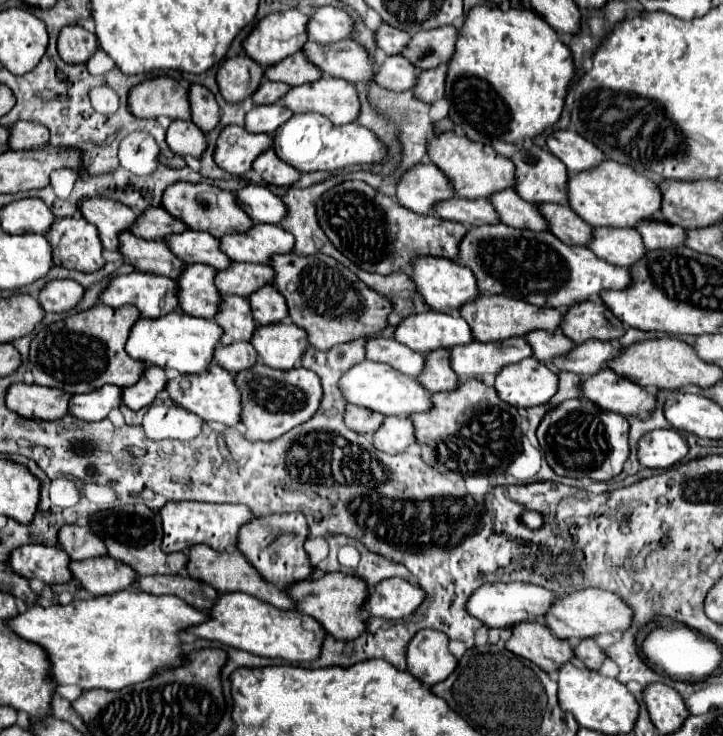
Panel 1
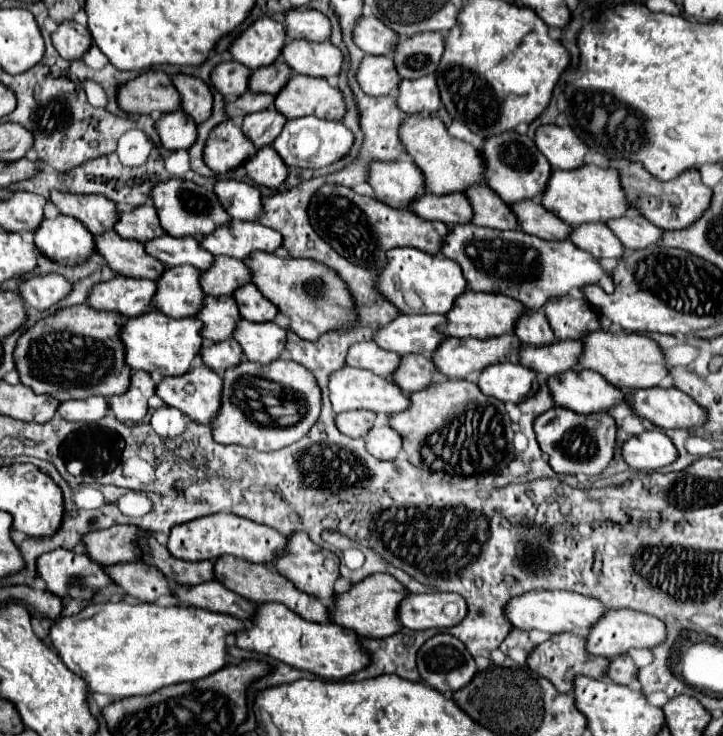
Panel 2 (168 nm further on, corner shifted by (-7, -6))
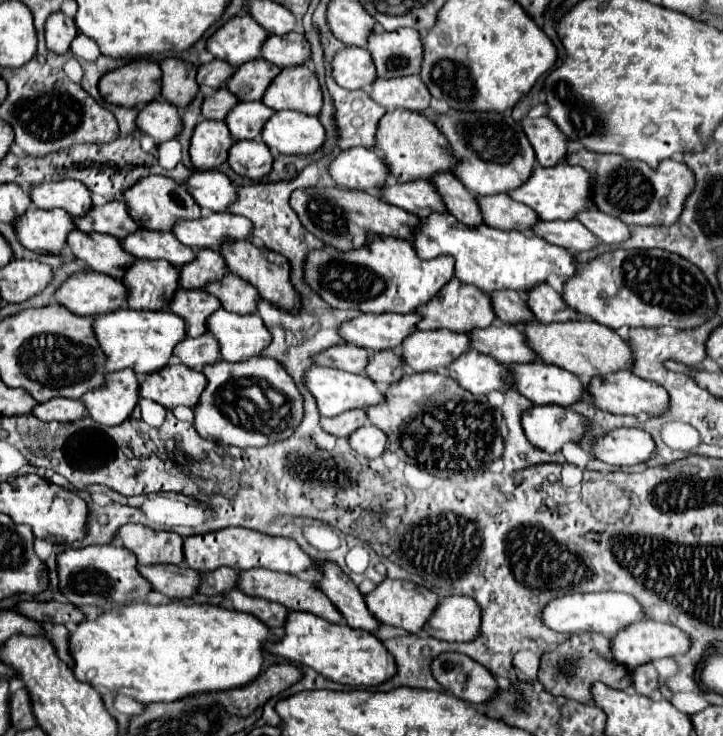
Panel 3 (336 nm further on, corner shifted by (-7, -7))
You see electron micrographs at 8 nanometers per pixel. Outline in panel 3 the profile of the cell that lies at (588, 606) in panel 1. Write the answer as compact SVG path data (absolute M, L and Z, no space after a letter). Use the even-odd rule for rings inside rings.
M639 620L633 622L625 628L621 628L611 640L611 654L613 658L627 666L629 670L637 668L637 664L647 664L655 658L665 658L665 656L679 656L685 654L689 650L689 638L685 636L685 632L681 632L677 626L673 624L665 624L665 622L657 622L657 620Z

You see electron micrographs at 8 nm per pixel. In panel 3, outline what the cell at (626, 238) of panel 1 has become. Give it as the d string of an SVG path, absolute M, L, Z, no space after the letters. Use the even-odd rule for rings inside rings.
M579 220L539 222L533 228L533 234L549 240L549 244L557 244L561 248L567 248L573 254L593 250L599 244L597 236L593 232L589 232Z

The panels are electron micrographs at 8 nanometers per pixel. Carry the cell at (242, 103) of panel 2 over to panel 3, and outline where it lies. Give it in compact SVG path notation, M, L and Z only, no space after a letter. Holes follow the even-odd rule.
M219 88L211 98L207 98L203 102L203 118L207 120L225 120L227 114L237 106L239 98L231 92L227 92L227 88Z

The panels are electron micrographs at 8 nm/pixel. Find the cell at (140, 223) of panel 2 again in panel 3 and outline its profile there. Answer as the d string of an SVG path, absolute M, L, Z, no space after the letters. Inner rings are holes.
M121 200L107 202L105 206L93 206L93 212L89 216L83 216L81 220L75 218L77 230L81 232L101 232L115 236L119 240L127 238L129 234L137 232L141 226L131 218L129 208Z

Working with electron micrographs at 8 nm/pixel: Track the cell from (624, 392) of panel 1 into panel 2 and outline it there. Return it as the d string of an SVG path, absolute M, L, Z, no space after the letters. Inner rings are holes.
M569 369L547 379L555 405L577 413L599 413L623 401L623 391L589 369Z

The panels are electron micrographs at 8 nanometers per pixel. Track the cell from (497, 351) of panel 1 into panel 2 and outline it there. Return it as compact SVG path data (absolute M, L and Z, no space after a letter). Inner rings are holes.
M515 333L513 335L501 335L497 339L453 339L453 337L445 337L445 343L441 343L441 347L437 347L437 351L433 351L433 365L447 379L463 379L467 373L481 371L493 363L501 363L501 361L519 363L517 351L519 351L519 339Z

